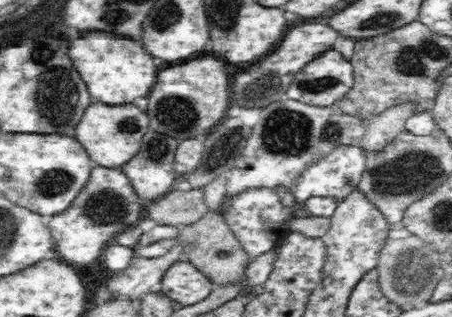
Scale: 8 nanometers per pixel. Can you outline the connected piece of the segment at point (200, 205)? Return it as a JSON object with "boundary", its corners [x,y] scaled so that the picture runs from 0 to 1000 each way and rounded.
{"boundary":[[[449,596],[412,606],[376,606],[321,653],[319,681],[363,710],[409,716],[434,707],[460,669]]]}

